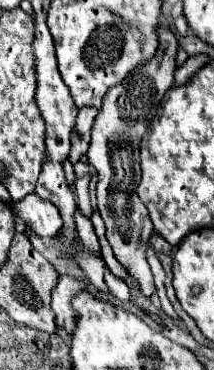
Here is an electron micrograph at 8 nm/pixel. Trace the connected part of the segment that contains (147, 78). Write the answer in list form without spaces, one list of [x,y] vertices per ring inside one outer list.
[[[161,21],[161,25],[157,27],[157,37],[159,37],[159,47],[155,55],[145,65],[133,69],[119,85],[111,87],[105,93],[103,105],[93,123],[91,147],[87,151],[89,165],[95,167],[99,175],[97,201],[99,201],[99,213],[107,227],[107,241],[113,247],[117,261],[137,281],[145,297],[151,297],[155,293],[153,275],[145,259],[145,249],[147,249],[145,239],[149,239],[153,231],[147,207],[141,203],[141,199],[135,193],[141,181],[139,149],[141,149],[141,137],[149,127],[149,117],[155,117],[163,95],[173,87],[173,73],[177,67],[175,57],[179,49],[175,35],[165,21]]]

